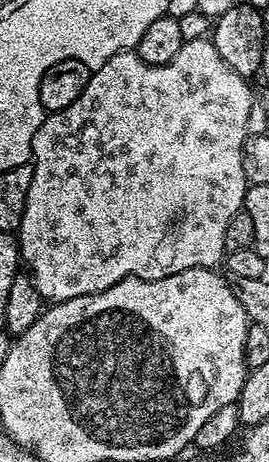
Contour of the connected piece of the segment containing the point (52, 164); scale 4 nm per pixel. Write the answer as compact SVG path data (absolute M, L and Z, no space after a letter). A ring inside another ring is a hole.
M206 37L184 42L181 52L177 52L177 56L173 56L173 60L169 60L169 64L165 64L164 66L150 66L141 61L138 54L124 52L113 56L101 69L92 73L89 84L85 84L85 92L81 92L81 96L77 96L77 100L73 100L73 104L69 104L67 110L57 110L48 113L46 115L47 119L44 117L38 123L40 126L36 125L34 127L35 135L30 144L31 162L33 163L33 184L29 184L29 196L25 204L25 216L21 220L17 231L17 241L19 243L19 257L22 265L29 271L31 280L43 300L51 304L64 302L65 300L73 300L77 296L105 292L107 288L113 288L113 284L117 284L126 278L161 280L165 276L173 276L177 272L185 272L189 268L197 268L198 266L215 268L218 267L218 262L220 265L224 261L225 251L223 245L225 244L225 228L229 225L229 220L233 220L235 213L244 209L247 187L249 185L245 176L245 164L243 163L243 145L245 144L245 132L249 128L249 108L251 107L253 97L253 86L251 85L252 83L248 79L243 78L237 72L233 72L233 68L229 68L229 64L225 64L225 60L221 60L221 52L217 52L214 41L208 40Z

